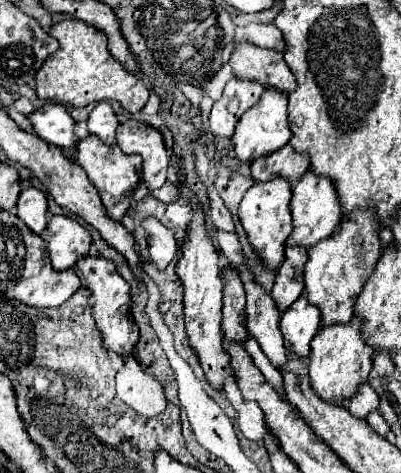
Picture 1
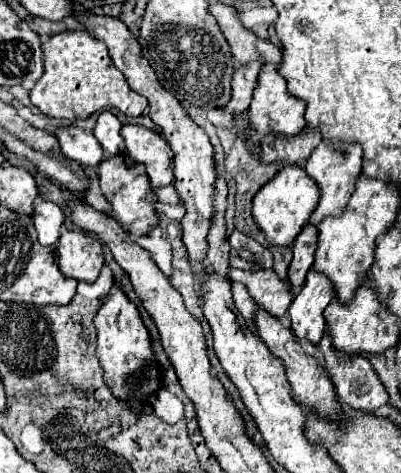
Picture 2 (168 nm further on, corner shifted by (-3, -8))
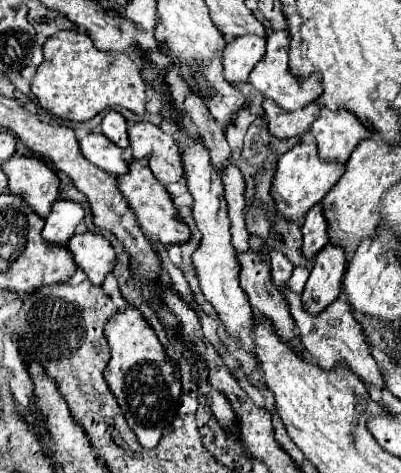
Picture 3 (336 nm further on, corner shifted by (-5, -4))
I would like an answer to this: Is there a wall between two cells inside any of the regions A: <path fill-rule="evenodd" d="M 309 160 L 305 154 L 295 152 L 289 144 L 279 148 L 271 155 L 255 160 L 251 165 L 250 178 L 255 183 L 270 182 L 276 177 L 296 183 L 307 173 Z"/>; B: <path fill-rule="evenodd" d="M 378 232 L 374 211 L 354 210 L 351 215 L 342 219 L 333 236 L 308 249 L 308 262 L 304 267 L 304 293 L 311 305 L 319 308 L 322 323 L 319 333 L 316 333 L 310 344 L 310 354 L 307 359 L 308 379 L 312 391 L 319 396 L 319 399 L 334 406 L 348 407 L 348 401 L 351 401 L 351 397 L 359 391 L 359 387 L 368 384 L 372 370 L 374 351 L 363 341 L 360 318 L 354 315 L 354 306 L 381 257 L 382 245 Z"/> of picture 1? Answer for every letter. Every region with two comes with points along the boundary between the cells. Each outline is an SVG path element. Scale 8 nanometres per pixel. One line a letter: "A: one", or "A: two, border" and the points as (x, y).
A: one
B: two, border (354, 315), (347, 323), (335, 323), (322, 327)

